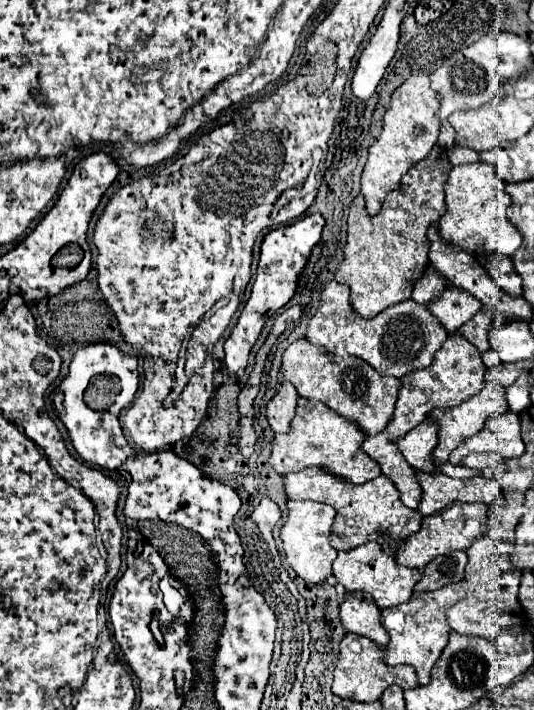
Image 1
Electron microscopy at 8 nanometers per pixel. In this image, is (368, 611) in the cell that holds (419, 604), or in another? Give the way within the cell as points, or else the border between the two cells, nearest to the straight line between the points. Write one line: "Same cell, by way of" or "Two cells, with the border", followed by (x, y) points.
Two cells, with the border (381, 610), (382, 623), (386, 628), (387, 634), (390, 636), (390, 642), (386, 645), (386, 648), (383, 650)

